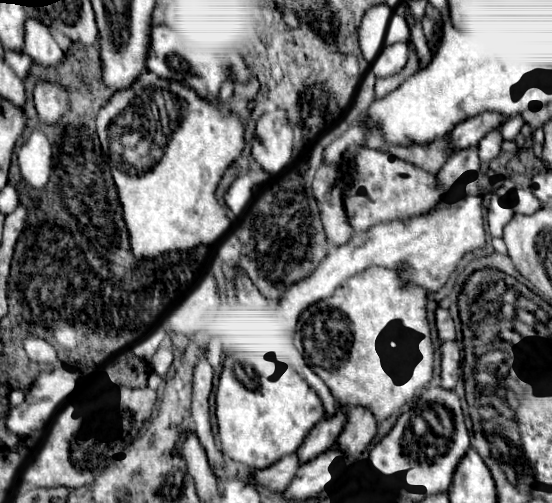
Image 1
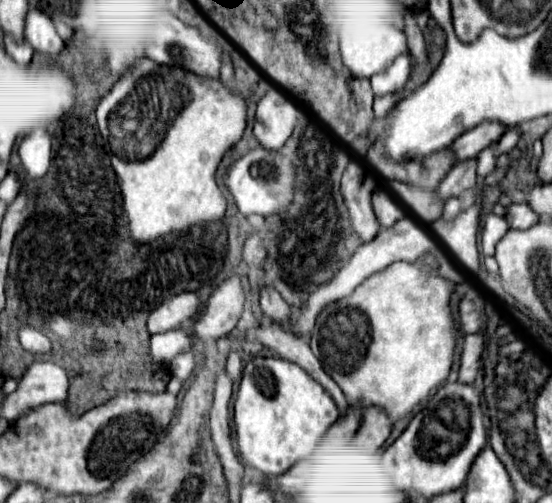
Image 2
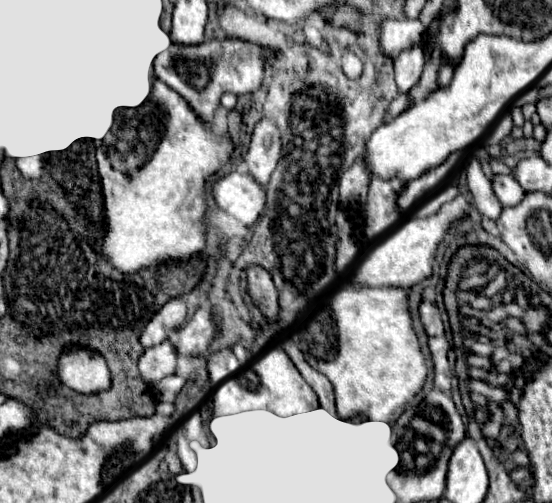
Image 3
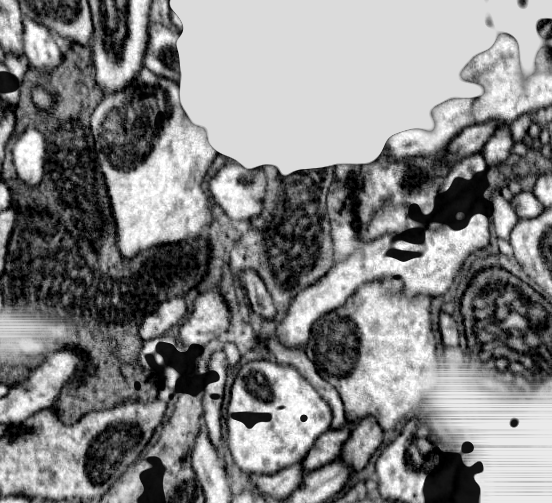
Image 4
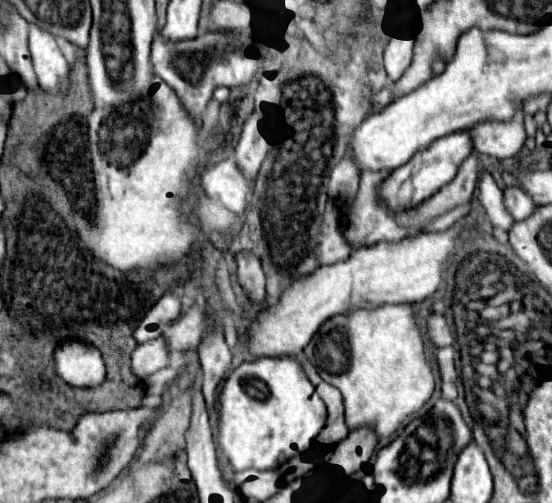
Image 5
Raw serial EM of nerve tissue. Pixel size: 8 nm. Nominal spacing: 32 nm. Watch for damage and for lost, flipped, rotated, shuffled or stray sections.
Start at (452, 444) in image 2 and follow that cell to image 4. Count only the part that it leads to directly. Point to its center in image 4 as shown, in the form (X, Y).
(420, 467)

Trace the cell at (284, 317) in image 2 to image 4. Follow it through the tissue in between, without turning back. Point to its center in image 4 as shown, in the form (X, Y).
(262, 305)

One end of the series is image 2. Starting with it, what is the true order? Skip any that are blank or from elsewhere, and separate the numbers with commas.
2, 1, 4, 3, 5

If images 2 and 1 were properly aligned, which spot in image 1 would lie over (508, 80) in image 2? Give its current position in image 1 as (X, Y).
(508, 70)

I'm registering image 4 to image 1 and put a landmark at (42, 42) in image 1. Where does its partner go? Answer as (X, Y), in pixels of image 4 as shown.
(39, 40)

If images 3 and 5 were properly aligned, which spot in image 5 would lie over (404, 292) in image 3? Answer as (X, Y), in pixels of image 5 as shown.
(418, 306)

